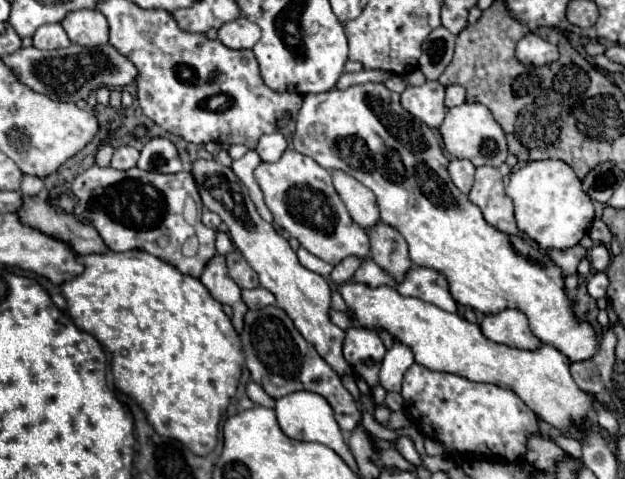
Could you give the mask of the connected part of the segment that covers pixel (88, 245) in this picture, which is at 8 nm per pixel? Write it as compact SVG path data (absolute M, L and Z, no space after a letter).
M42 189L34 197L26 197L16 215L28 227L34 227L58 241L64 241L78 255L108 251L94 227L84 225L76 217L62 213L62 209L54 209L54 205L50 205L48 189Z

